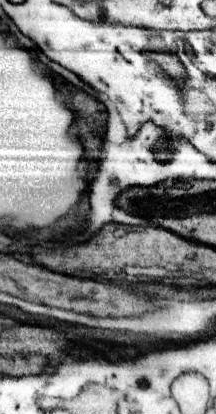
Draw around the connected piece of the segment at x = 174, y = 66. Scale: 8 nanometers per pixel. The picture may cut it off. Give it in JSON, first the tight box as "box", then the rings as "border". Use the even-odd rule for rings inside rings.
{"box":[151,54,185,82],"border":[[[151,54],[151,58],[157,60],[159,66],[163,66],[163,70],[167,70],[167,74],[171,74],[173,78],[177,78],[179,82],[185,78],[185,76],[183,76],[183,74],[185,74],[185,68],[181,66],[179,58],[169,56],[169,54]]]}

